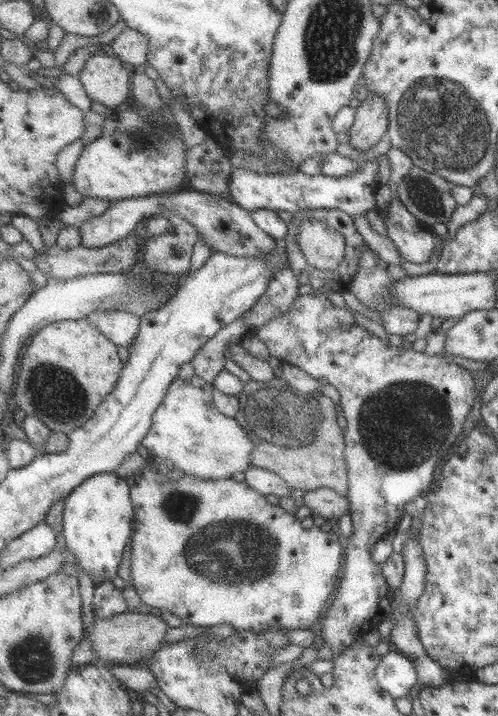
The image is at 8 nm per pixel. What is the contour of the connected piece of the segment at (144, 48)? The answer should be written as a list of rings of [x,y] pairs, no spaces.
[[[125,26],[106,50],[119,57],[126,64],[133,66],[148,64],[150,40],[142,32]]]

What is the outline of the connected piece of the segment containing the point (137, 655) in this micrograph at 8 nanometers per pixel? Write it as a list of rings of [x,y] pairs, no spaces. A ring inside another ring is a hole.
[[[129,610],[112,619],[96,619],[90,630],[87,630],[87,638],[93,641],[95,650],[102,660],[110,660],[115,664],[137,665],[143,657],[148,657],[164,644],[167,632],[169,632],[169,624],[155,611],[143,614]]]

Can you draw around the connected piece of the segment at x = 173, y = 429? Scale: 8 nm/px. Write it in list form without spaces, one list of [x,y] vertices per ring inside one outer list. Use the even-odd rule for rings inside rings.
[[[197,375],[188,379],[175,379],[163,405],[155,412],[154,426],[142,442],[150,456],[169,459],[174,468],[182,470],[186,476],[196,476],[203,480],[227,479],[231,474],[244,472],[252,465],[254,440],[236,418],[225,417],[214,405],[215,389],[214,384]]]

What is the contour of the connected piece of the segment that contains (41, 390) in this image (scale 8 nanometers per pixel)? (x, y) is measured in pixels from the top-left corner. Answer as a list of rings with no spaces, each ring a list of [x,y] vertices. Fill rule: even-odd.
[[[87,319],[61,321],[43,328],[26,345],[22,354],[22,369],[14,393],[19,409],[28,417],[41,419],[53,431],[70,434],[82,430],[85,423],[95,417],[99,406],[118,387],[126,362],[119,358],[117,346]]]

